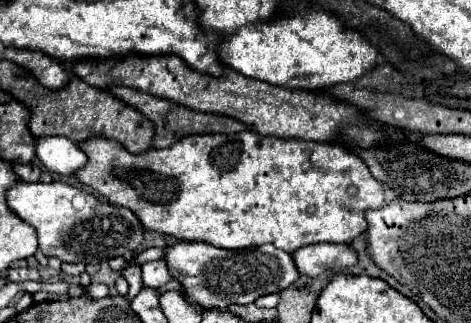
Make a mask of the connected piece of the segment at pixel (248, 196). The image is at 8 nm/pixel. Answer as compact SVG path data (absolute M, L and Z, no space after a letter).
M241 131L235 135L187 135L185 139L179 139L177 143L173 143L167 149L147 149L137 155L123 151L123 147L119 143L115 145L111 139L101 139L101 137L89 137L89 139L81 141L79 147L87 155L85 167L75 171L75 177L83 185L89 185L91 189L95 189L103 197L107 197L109 203L131 209L139 217L143 227L157 231L157 233L173 235L179 241L205 241L205 243L211 243L211 245L217 245L223 249L245 249L245 247L253 247L253 245L273 243L275 247L279 247L287 253L293 253L293 251L297 251L305 245L313 245L313 243L351 243L355 237L359 237L367 231L365 209L379 209L381 205L385 205L383 185L369 173L365 161L359 155L355 155L353 151L349 151L337 143L261 137L259 133L253 133L253 131Z

